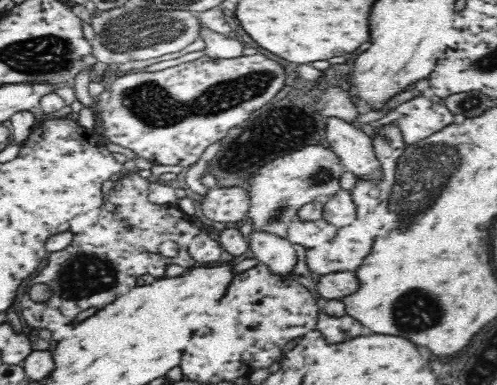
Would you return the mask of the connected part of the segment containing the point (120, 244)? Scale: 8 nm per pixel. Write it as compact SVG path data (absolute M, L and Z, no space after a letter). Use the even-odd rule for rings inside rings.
M140 170L128 173L124 179L115 182L109 194L105 197L107 201L111 201L116 205L116 212L110 213L104 210L104 203L88 213L76 215L72 221L68 221L66 231L72 233L72 241L61 250L52 252L48 255L46 265L38 275L32 279L26 279L24 283L20 283L20 309L18 314L20 319L26 321L30 327L34 329L48 328L48 331L56 331L53 327L62 327L62 325L70 325L78 313L90 309L90 307L99 307L102 309L108 303L112 303L118 295L126 295L132 287L136 287L136 279L144 273L150 273L156 278L164 277L164 269L170 263L176 263L185 268L192 268L196 265L196 260L188 254L188 243L193 237L196 237L200 231L194 227L192 219L186 213L183 213L177 204L164 203L162 205L152 203L148 199L150 191L150 179L146 179L139 175ZM164 241L174 241L178 244L178 252L174 257L165 257L158 251L158 245ZM34 283L46 283L52 291L52 297L46 303L34 303L30 297L24 297L28 293L28 289L22 287L30 287Z

